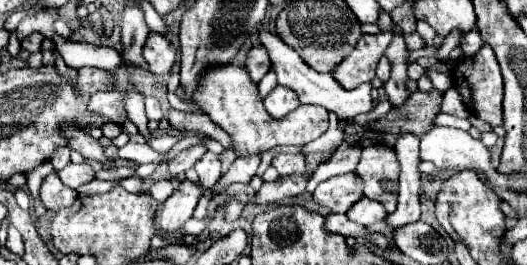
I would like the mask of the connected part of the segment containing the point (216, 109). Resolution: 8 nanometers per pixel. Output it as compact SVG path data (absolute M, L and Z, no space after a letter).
M223 66L207 70L201 78L201 90L195 92L195 104L233 140L233 152L237 158L253 156L269 152L281 144L285 146L303 146L317 140L329 128L329 112L321 110L321 106L305 106L301 104L297 110L289 112L287 118L273 118L263 106L259 96L259 86L249 78L249 72L239 66Z

